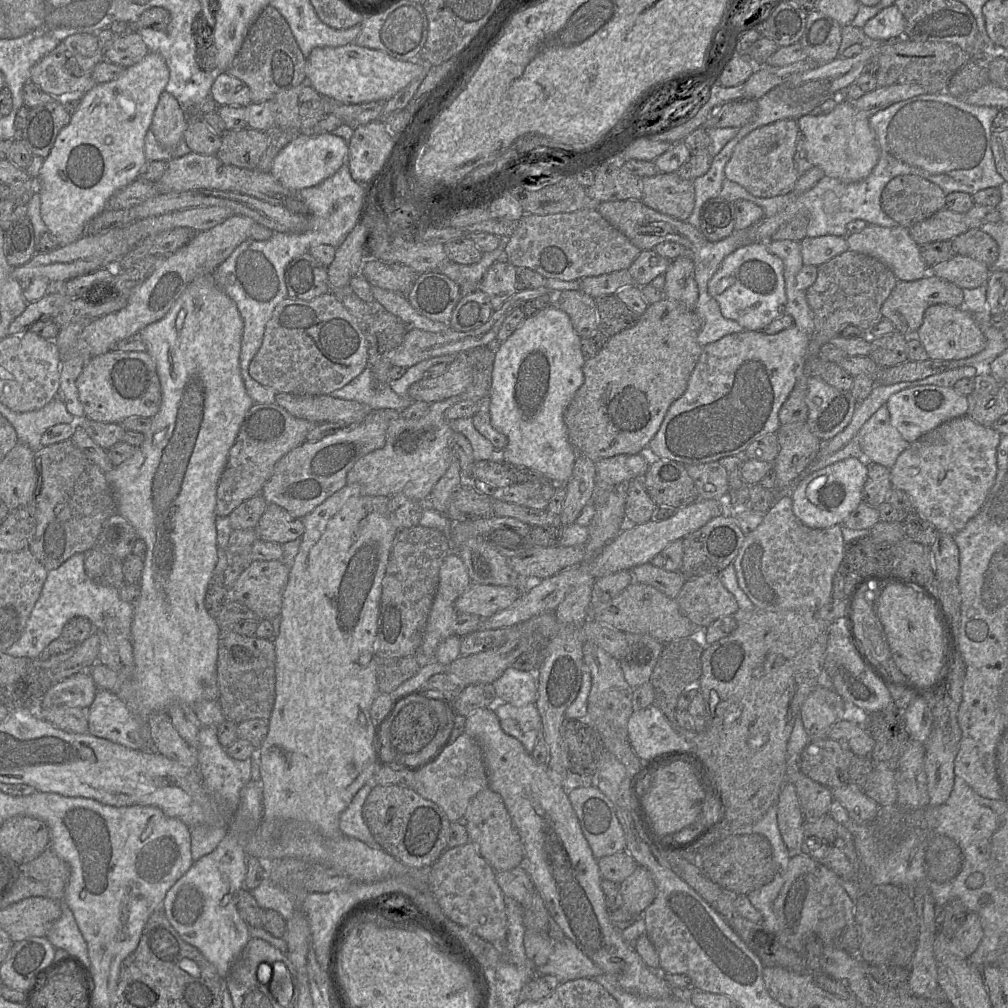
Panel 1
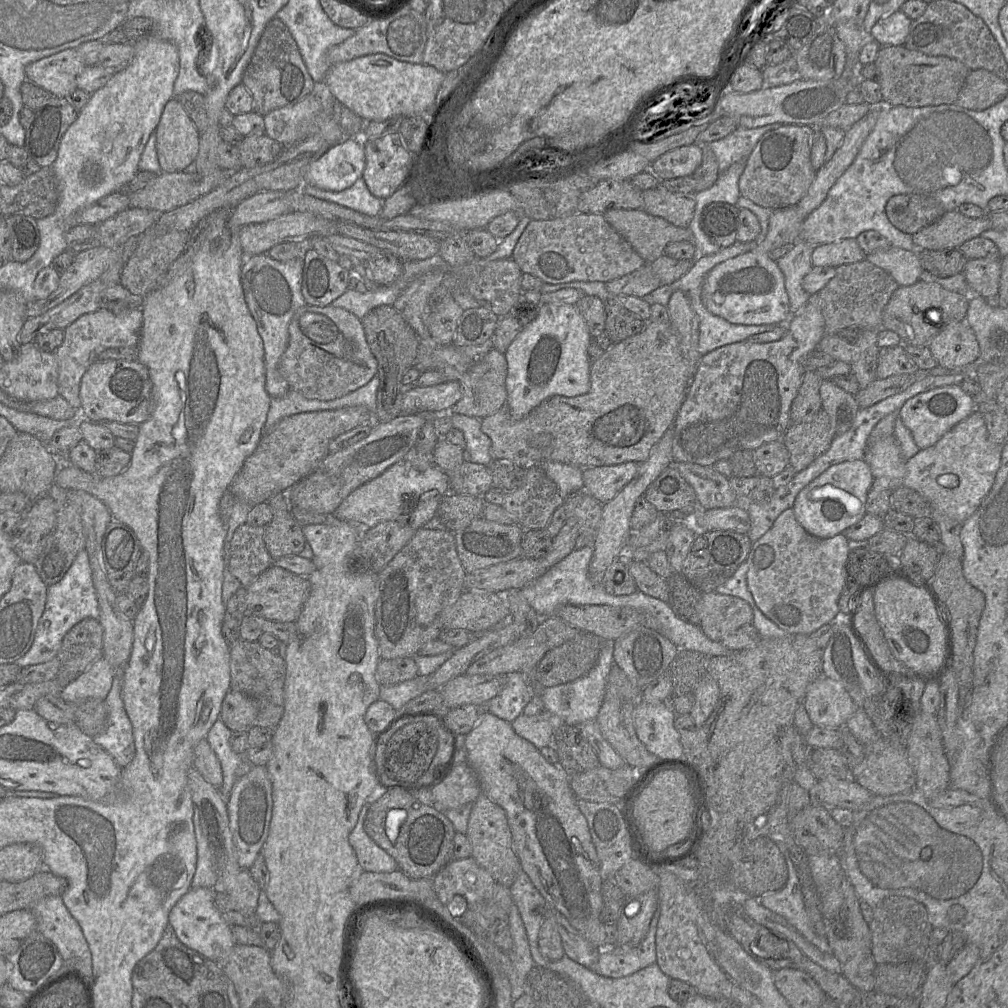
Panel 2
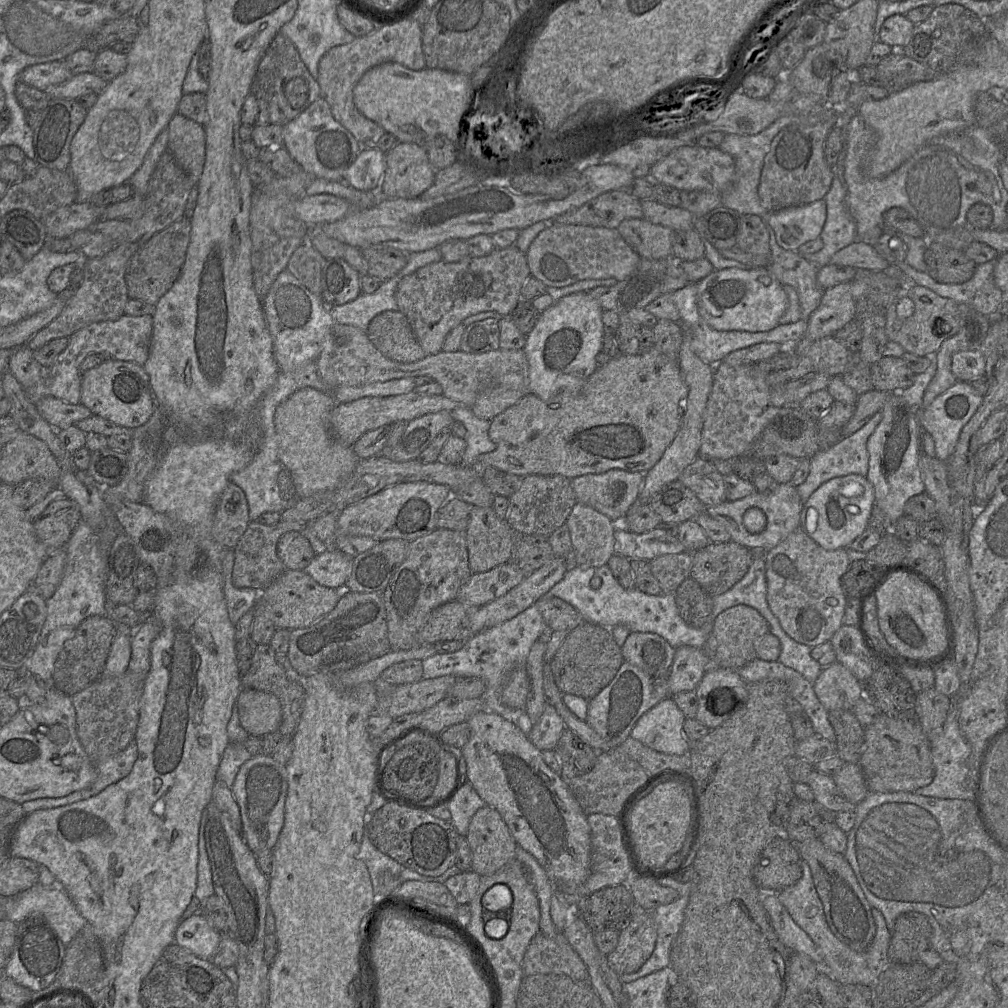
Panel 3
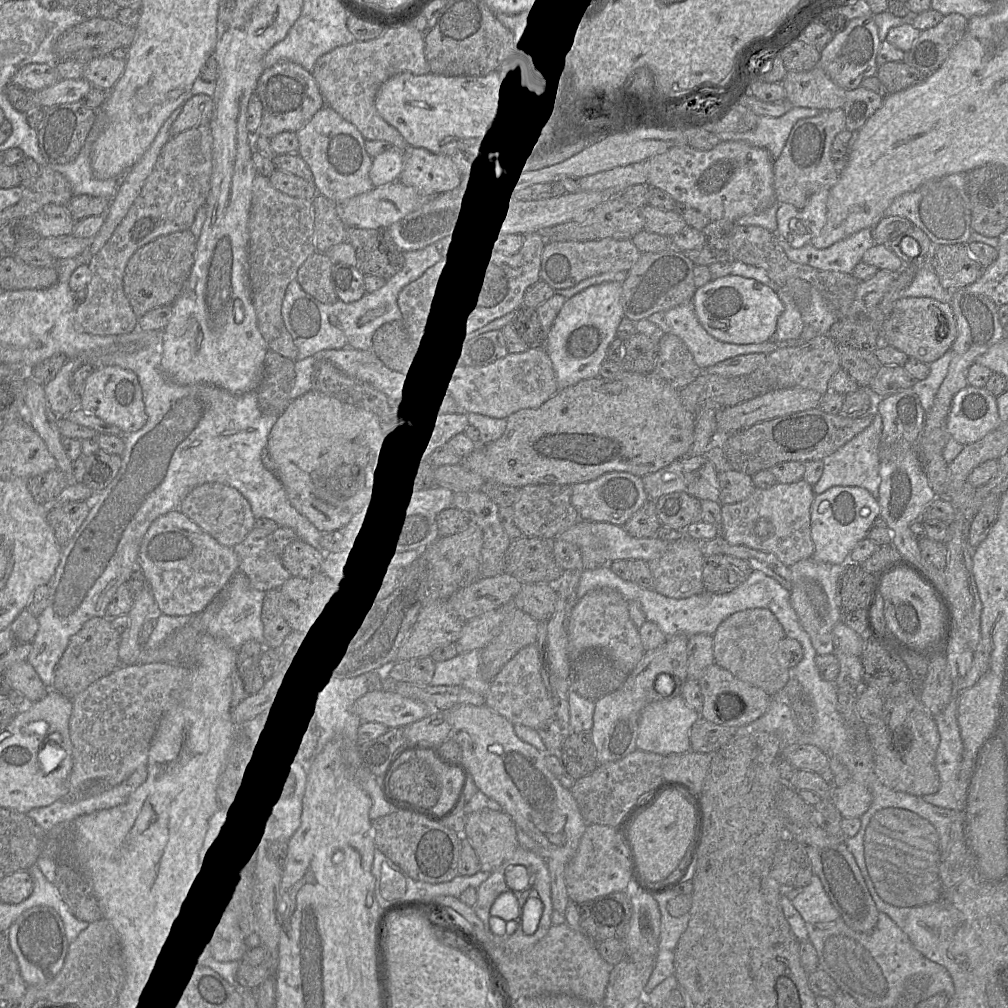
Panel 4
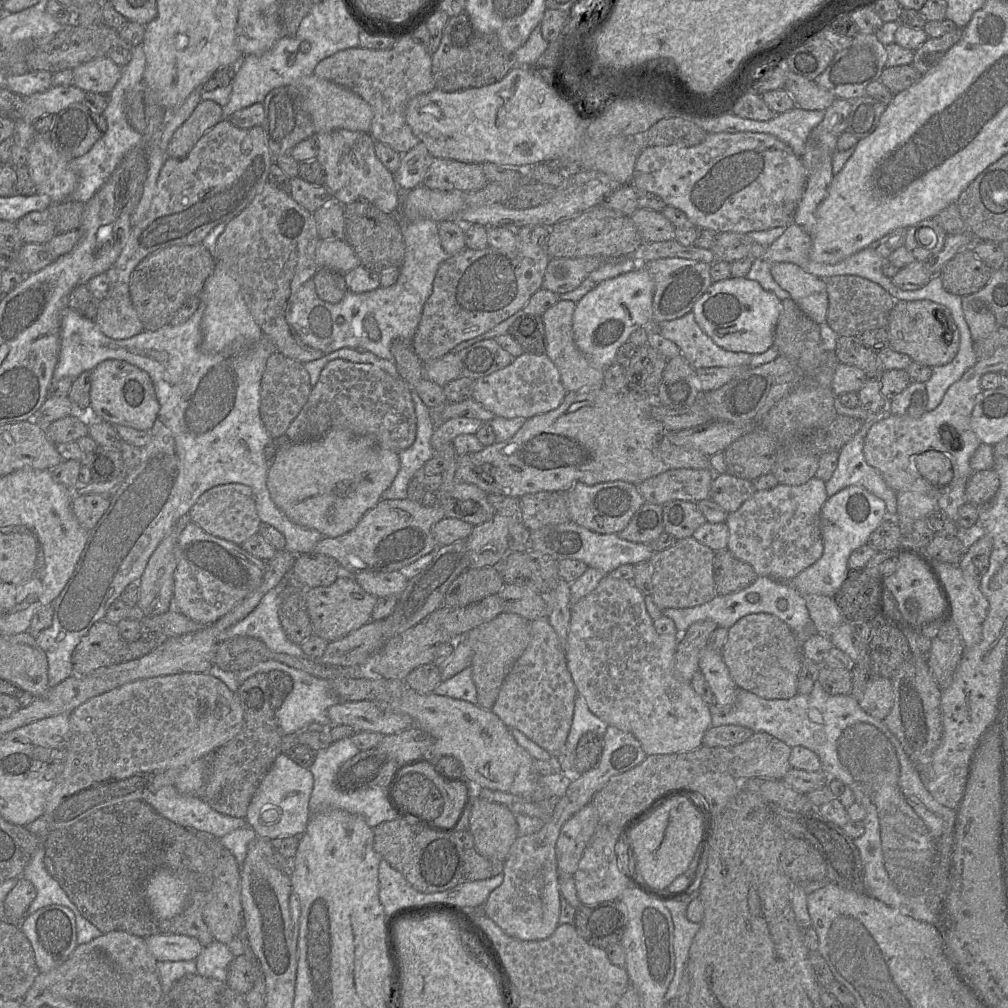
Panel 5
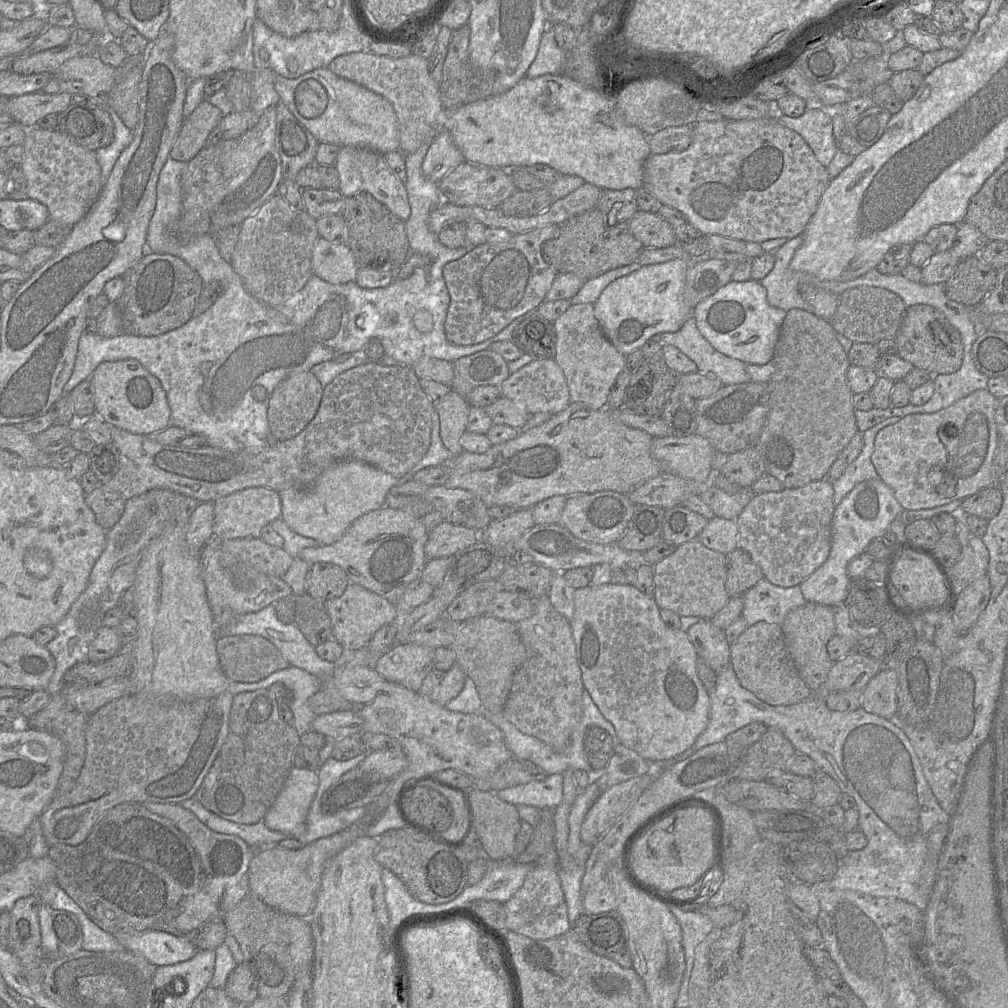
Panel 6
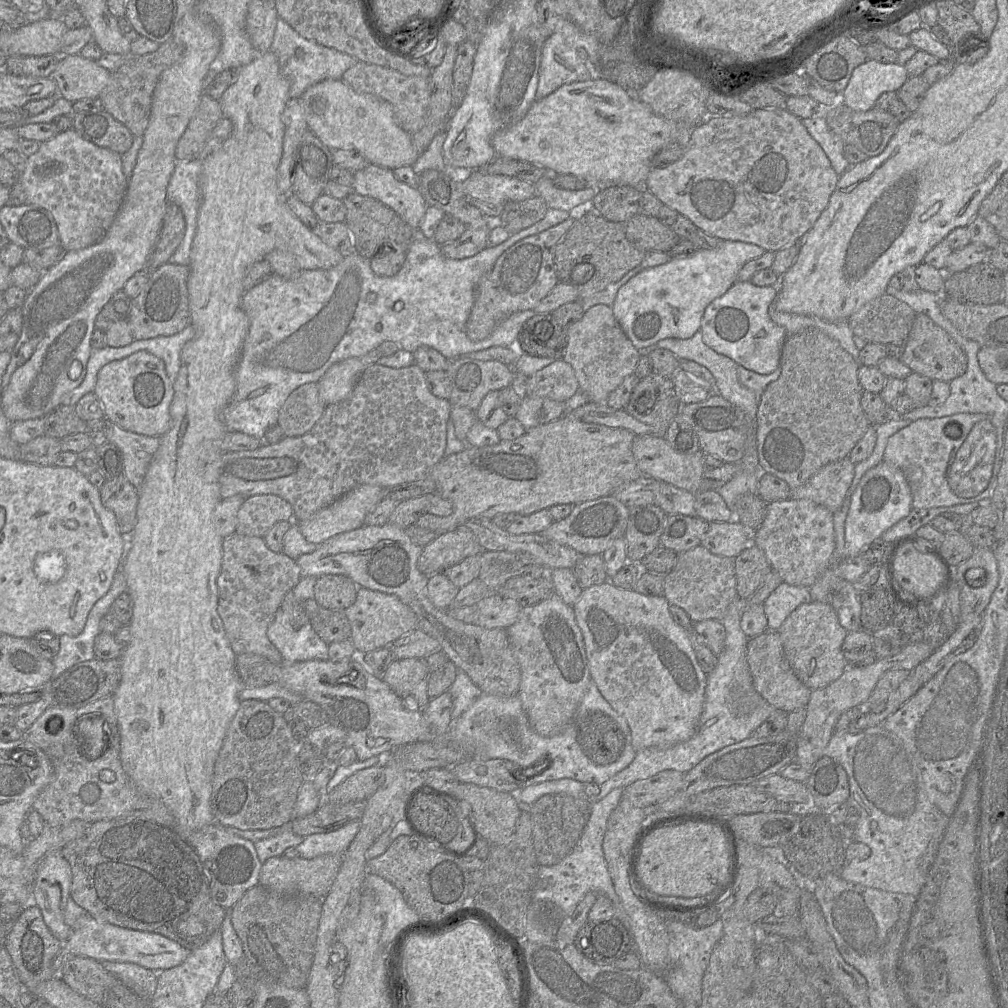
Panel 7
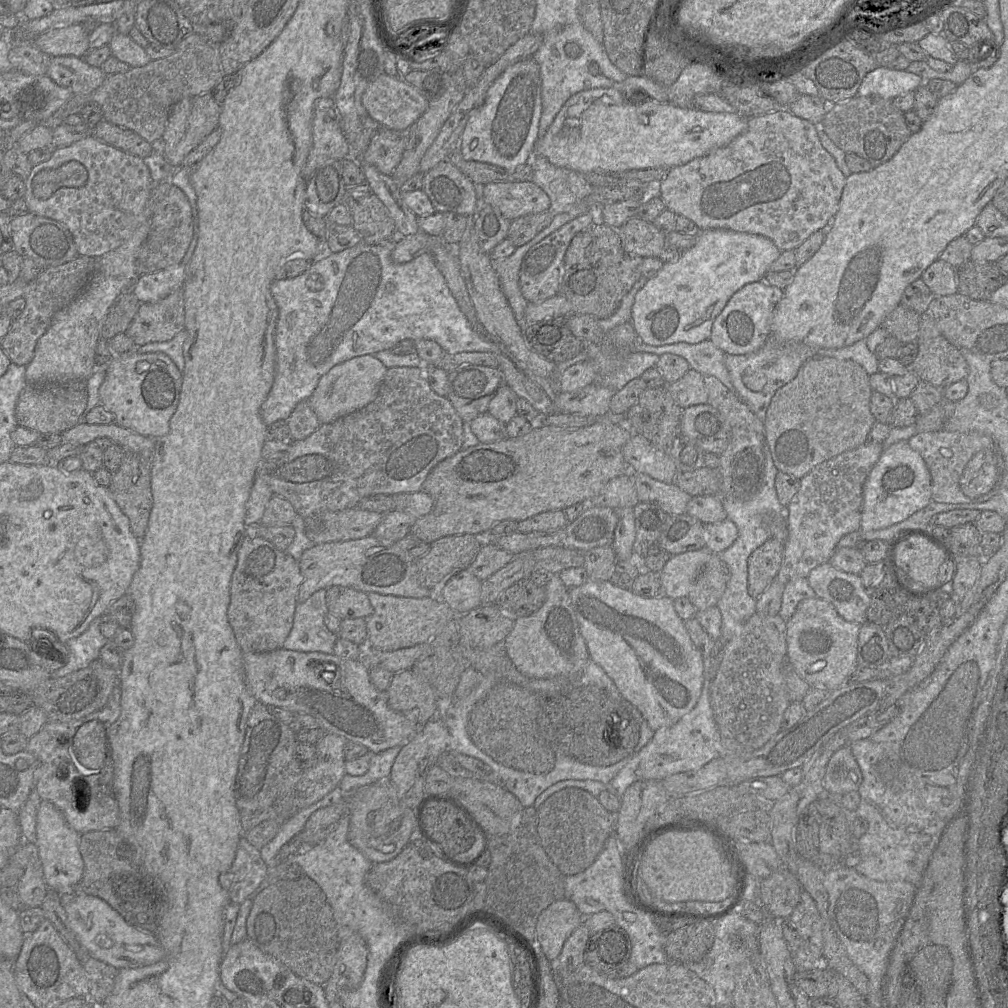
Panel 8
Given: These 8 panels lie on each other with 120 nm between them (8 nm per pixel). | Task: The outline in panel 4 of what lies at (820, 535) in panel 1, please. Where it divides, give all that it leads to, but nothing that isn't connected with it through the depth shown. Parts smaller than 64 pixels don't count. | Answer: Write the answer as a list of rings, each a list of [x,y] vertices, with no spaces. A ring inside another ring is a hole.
[[[810,558],[795,563],[789,569],[791,571],[790,602],[802,628],[808,633],[818,655],[834,653],[832,630],[842,621],[837,583],[845,571],[845,565],[816,562]]]

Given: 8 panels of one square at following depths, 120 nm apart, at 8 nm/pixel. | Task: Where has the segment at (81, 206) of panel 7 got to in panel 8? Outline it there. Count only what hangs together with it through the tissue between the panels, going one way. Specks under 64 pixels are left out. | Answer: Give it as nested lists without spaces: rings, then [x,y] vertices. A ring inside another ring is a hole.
[[[92,136],[70,146],[56,147],[51,158],[32,167],[24,180],[29,212],[63,223],[73,236],[79,256],[99,258],[128,240],[147,213],[154,181],[144,160]]]

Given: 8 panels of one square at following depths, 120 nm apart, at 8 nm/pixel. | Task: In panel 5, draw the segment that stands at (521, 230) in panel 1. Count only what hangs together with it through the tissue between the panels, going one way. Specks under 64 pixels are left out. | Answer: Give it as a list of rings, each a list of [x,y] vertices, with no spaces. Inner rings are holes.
[[[586,256],[577,258],[551,258],[547,265],[542,288],[557,294],[576,289],[583,280],[608,258]]]

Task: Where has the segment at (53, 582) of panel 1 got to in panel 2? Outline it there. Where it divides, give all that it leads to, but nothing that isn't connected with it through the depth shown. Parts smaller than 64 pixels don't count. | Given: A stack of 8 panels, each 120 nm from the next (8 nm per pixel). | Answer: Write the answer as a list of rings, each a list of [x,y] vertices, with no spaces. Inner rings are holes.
[[[81,550],[72,565],[57,583],[48,586],[45,609],[38,623],[35,638],[29,651],[17,659],[21,668],[47,662],[57,656],[64,636],[83,619],[100,617],[99,603],[92,580],[88,552]]]

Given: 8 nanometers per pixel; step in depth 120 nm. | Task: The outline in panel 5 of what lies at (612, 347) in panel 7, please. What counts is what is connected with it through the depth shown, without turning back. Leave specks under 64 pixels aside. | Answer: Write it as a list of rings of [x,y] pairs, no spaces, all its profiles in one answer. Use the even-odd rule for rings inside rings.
[[[562,300],[547,309],[542,315],[547,339],[546,354],[558,368],[567,392],[594,390],[604,387],[604,370],[594,367],[578,349],[573,337],[573,314],[576,303]]]

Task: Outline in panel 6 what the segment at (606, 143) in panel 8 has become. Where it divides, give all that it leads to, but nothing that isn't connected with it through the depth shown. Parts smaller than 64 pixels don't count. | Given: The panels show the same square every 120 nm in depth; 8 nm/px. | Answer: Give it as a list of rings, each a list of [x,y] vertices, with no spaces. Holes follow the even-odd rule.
[[[563,73],[557,75],[545,74],[536,78],[525,77],[503,94],[469,102],[454,110],[445,110],[443,108],[439,129],[445,129],[450,133],[454,144],[461,151],[464,161],[468,163],[492,168],[526,168],[535,164],[545,164],[554,168],[559,174],[581,177],[585,182],[591,183],[602,190],[621,190],[626,188],[637,190],[642,187],[644,164],[651,155],[651,149],[648,143],[648,136],[638,127],[630,125],[624,120],[623,115],[616,106],[615,97],[617,95],[617,92],[601,86],[599,89],[585,86]]]

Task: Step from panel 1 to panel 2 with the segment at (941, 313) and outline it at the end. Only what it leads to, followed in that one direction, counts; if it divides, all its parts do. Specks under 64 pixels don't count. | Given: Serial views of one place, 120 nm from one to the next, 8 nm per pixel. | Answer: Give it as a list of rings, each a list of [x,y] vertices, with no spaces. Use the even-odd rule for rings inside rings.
[[[966,321],[950,322],[931,340],[928,349],[938,365],[954,370],[974,362],[979,344]]]

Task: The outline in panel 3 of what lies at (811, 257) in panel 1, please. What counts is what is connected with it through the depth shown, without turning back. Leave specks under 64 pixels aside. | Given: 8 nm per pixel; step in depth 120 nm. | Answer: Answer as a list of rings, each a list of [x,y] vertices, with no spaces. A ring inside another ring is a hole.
[[[855,242],[842,248],[832,256],[830,264],[868,271],[885,271],[889,267],[888,262],[872,245],[863,242]]]

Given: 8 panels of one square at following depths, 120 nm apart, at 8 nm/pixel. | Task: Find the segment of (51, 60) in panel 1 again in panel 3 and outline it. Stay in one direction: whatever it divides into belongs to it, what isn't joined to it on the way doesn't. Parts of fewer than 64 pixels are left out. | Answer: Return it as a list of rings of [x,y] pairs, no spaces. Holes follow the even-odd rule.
[[[64,60],[28,66],[20,73],[19,81],[42,91],[69,80],[73,74]]]

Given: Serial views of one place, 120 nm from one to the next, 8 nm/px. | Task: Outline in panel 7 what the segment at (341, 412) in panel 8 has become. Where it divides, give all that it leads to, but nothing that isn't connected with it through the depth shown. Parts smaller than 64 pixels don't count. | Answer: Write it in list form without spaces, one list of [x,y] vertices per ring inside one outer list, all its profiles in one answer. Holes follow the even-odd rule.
[[[356,357],[333,364],[318,381],[319,394],[325,405],[348,399],[365,368]]]

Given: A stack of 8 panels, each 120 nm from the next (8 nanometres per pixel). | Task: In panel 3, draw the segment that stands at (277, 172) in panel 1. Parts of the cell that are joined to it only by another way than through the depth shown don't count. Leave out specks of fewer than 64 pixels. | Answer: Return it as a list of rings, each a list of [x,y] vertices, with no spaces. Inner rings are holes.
[[[363,147],[357,159],[345,172],[343,182],[361,191],[380,189],[386,170],[386,152]]]

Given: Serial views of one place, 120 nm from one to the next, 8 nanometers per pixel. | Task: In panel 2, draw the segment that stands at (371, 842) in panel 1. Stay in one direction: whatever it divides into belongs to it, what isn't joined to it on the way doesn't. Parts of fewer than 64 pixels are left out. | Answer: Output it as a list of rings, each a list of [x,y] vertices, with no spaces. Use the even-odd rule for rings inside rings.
[[[378,790],[366,799],[359,813],[358,821],[349,835],[349,843],[364,871],[393,872],[399,869],[396,861],[380,848],[365,832],[364,822],[371,804],[377,798]]]

